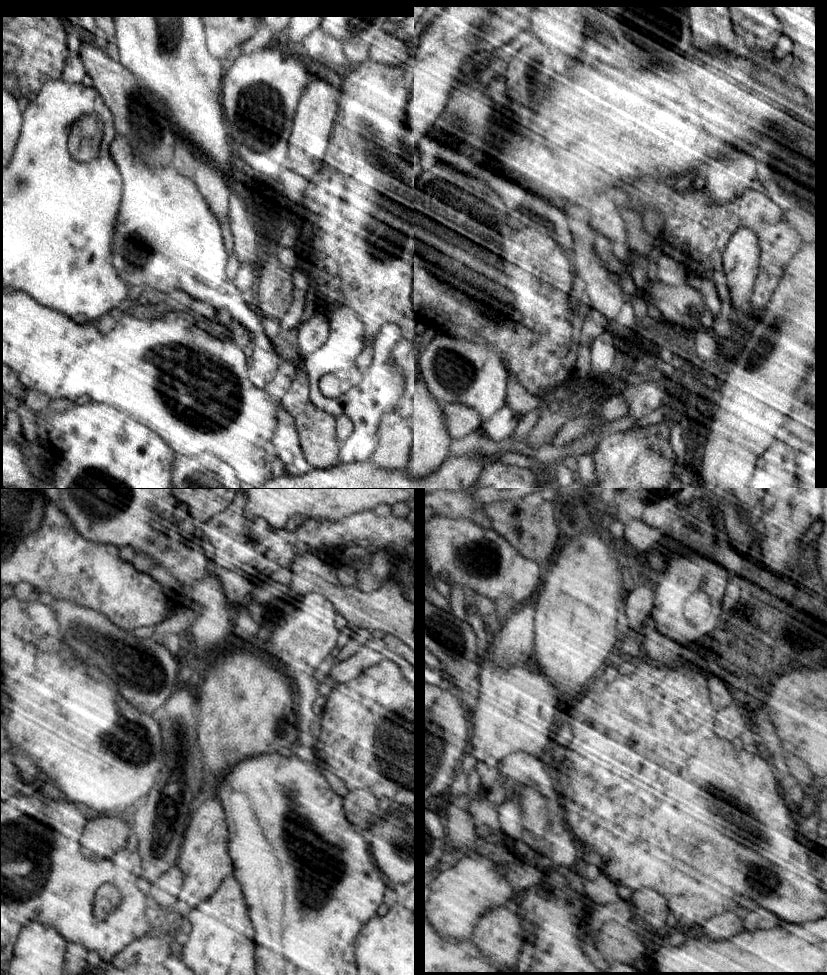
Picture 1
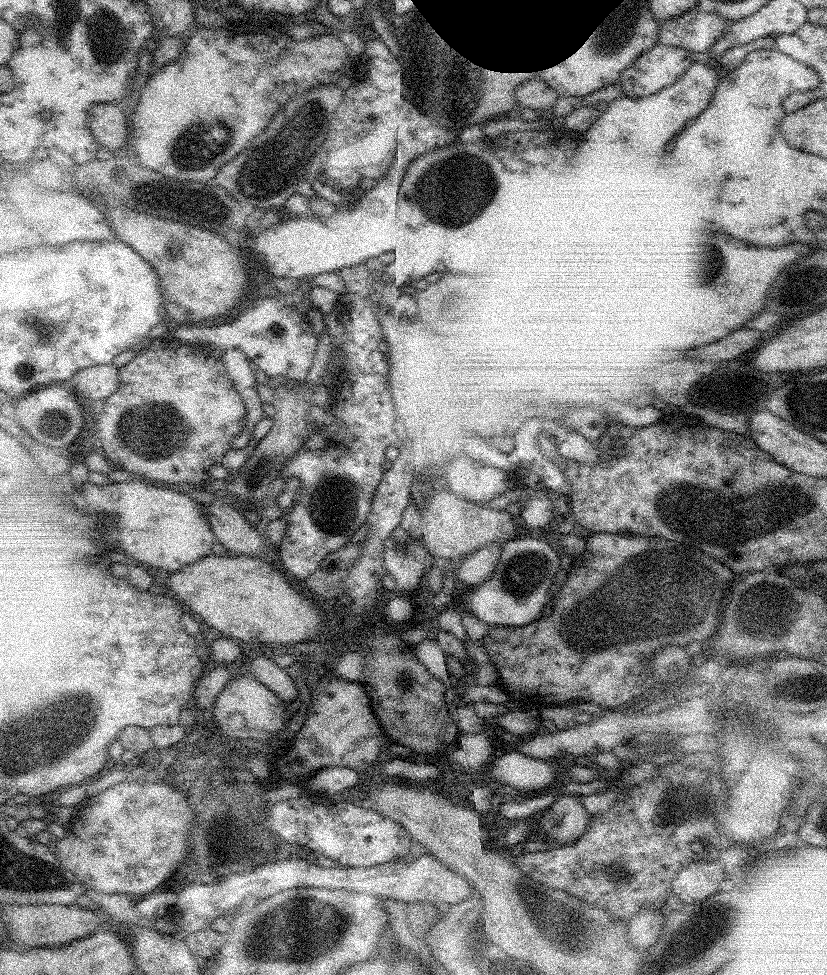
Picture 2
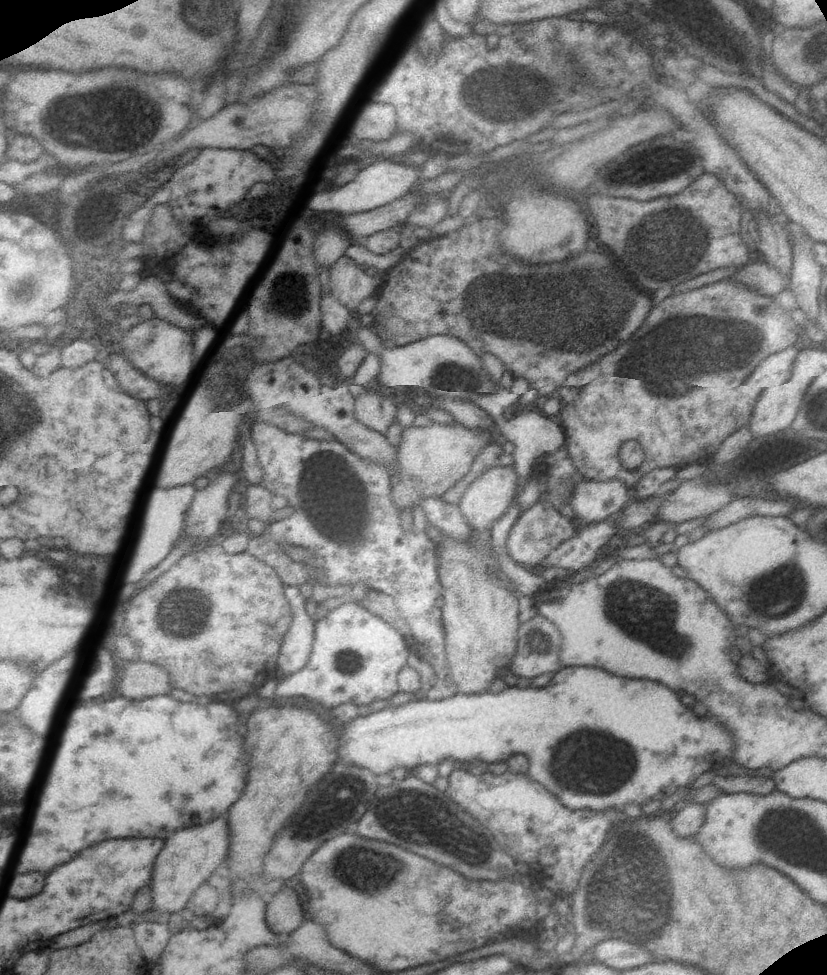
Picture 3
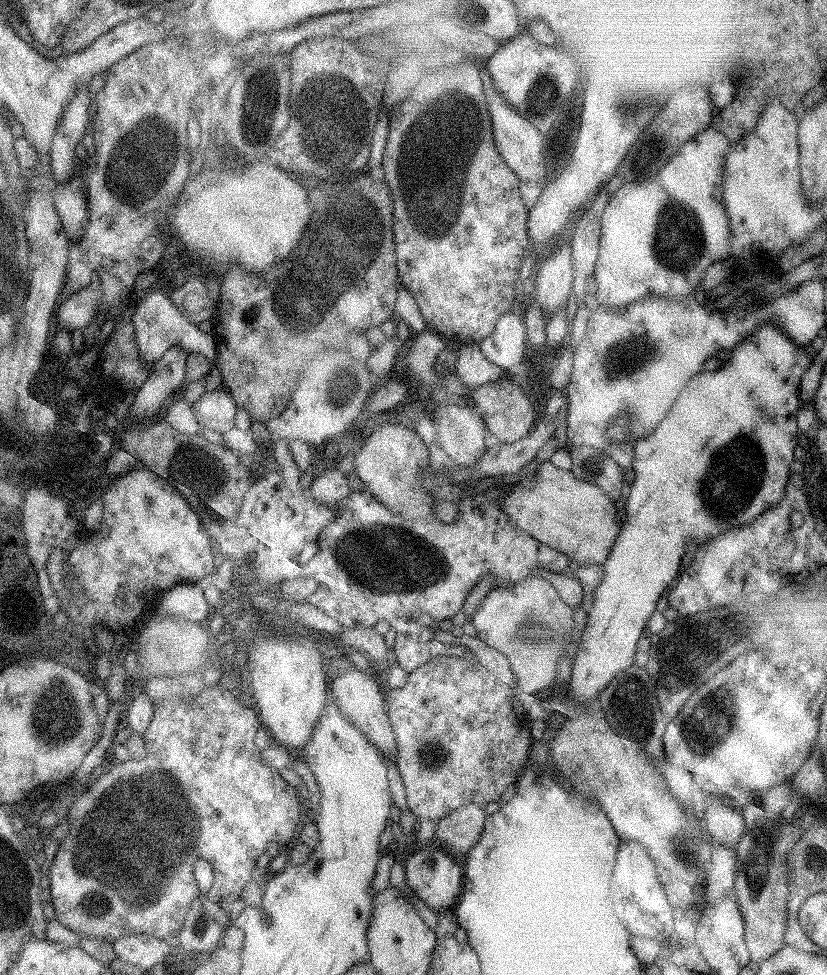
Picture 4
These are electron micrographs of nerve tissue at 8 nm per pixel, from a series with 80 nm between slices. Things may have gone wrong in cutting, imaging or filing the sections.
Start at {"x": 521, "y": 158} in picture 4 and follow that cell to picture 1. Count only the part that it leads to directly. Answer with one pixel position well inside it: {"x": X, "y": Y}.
{"x": 314, "y": 113}

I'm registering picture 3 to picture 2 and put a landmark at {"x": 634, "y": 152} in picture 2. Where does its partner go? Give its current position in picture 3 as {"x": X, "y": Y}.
{"x": 768, "y": 719}

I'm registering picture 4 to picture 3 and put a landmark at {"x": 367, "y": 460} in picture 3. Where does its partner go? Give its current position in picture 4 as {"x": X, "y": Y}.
{"x": 360, "y": 511}

